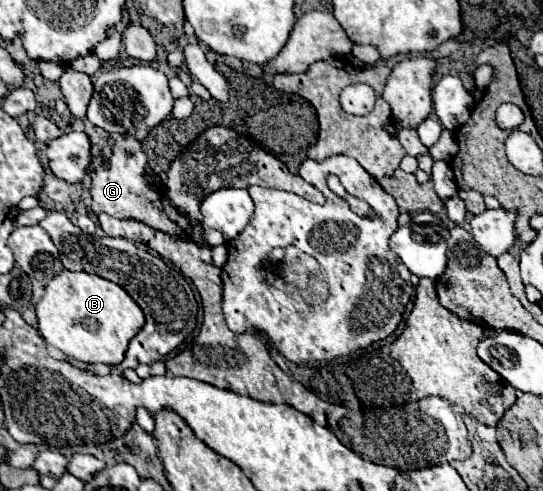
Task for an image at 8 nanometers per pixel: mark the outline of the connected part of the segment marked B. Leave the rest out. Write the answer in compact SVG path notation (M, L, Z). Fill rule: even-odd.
M64 269L52 277L44 297L36 305L36 315L44 341L82 363L122 363L130 339L144 327L142 309L120 285L84 271L74 273Z

